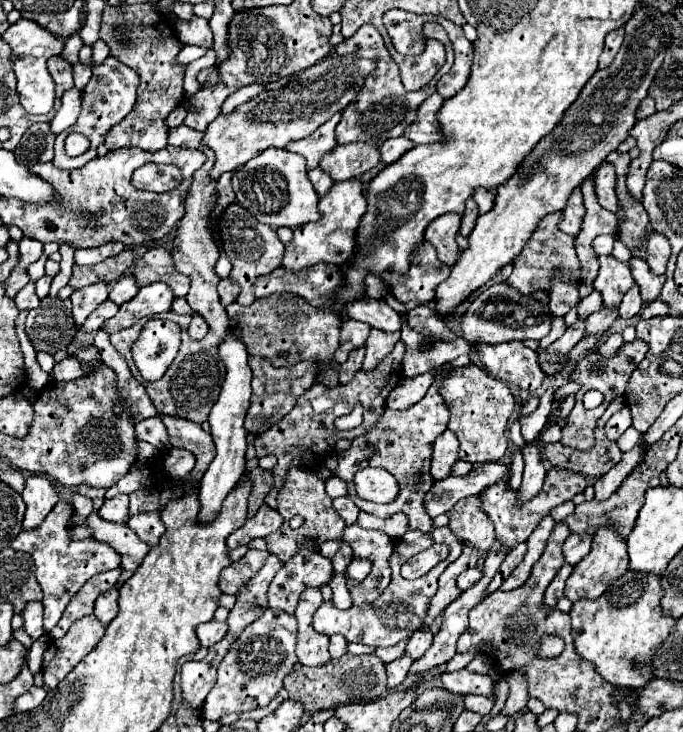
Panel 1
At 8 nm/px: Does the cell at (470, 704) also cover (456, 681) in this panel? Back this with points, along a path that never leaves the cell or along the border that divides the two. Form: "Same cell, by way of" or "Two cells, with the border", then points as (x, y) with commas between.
Two cells, with the border (464, 695), (472, 694), (489, 697), (494, 692)

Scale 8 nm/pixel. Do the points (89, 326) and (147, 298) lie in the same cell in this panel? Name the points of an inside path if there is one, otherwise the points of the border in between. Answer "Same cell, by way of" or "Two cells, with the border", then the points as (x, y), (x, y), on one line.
Two cells, with the border (102, 329), (104, 323), (107, 320), (113, 318), (113, 316), (115, 316), (115, 314), (119, 311), (120, 307)

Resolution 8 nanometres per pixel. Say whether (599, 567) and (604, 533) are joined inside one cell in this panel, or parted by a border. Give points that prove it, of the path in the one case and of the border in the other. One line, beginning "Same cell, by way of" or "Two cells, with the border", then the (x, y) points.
Same cell, by way of (601, 550)

